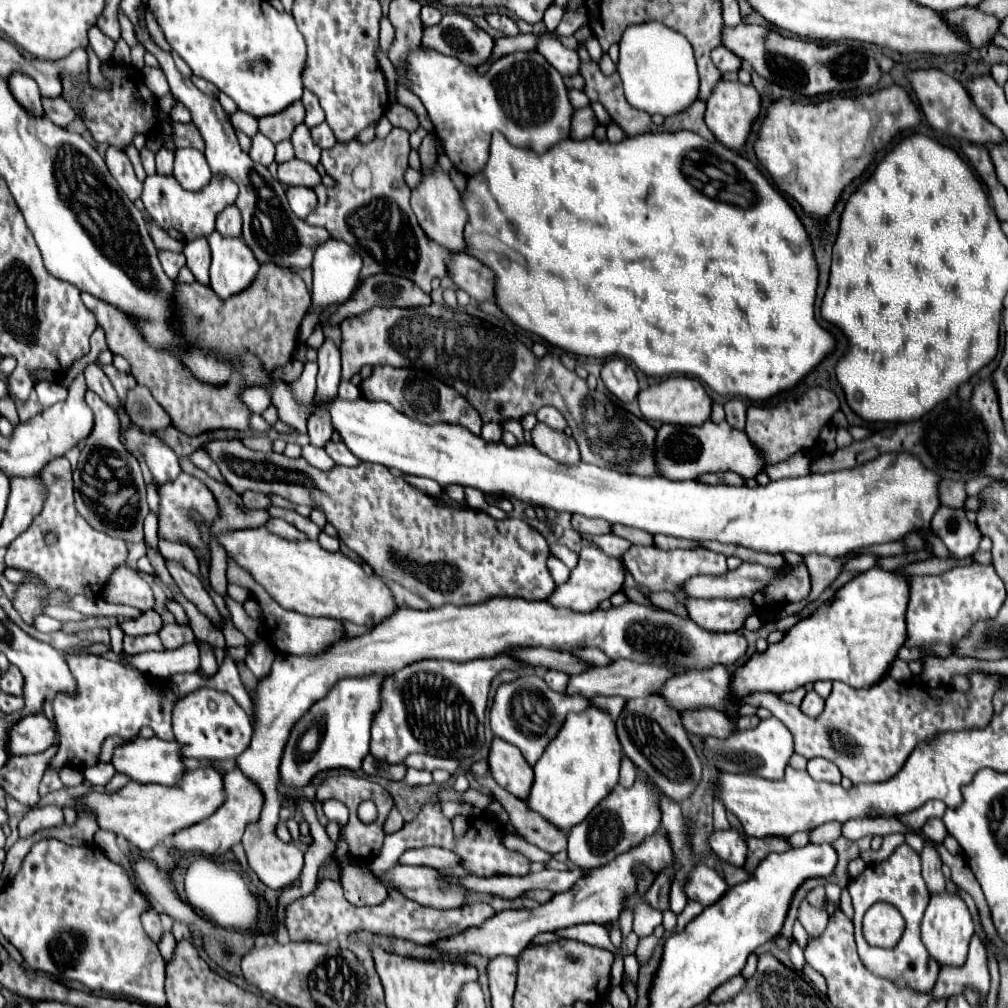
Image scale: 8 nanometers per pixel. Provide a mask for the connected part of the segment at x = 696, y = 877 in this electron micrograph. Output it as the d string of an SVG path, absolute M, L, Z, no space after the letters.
M696 865L686 883L684 883L684 893L690 901L698 901L704 907L712 905L714 901L718 901L724 893L726 893L728 885L724 883L724 879L718 875L716 869L702 865Z

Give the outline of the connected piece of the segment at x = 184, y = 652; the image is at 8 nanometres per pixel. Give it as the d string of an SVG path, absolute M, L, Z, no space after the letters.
M186 643L180 649L164 650L160 653L140 653L126 657L126 661L154 677L170 677L176 673L194 673L200 667L200 651L196 643Z

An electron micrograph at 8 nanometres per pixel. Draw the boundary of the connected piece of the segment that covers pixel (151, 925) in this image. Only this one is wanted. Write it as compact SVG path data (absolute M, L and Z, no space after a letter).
M148 909L148 911L144 913L142 925L144 925L144 931L148 933L148 937L150 937L154 943L158 943L160 937L162 937L162 933L164 933L164 929L162 929L160 917L158 917L158 913L156 913L154 909Z

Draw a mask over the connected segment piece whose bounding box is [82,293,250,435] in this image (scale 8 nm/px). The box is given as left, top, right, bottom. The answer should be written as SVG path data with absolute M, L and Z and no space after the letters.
M82 293L82 303L96 315L98 325L106 333L108 349L114 355L122 355L132 365L132 375L138 381L138 385L144 385L150 389L152 397L160 403L160 407L168 413L172 425L186 433L186 435L200 435L204 431L212 429L248 429L248 417L250 411L238 401L238 393L242 391L236 381L228 385L228 389L212 389L212 385L200 385L200 381L192 381L192 375L174 361L170 353L160 353L156 349L148 349L144 341L140 341L140 333L136 333L136 325L124 317L118 309L112 309L112 305L104 305L102 301L96 301L92 295Z

